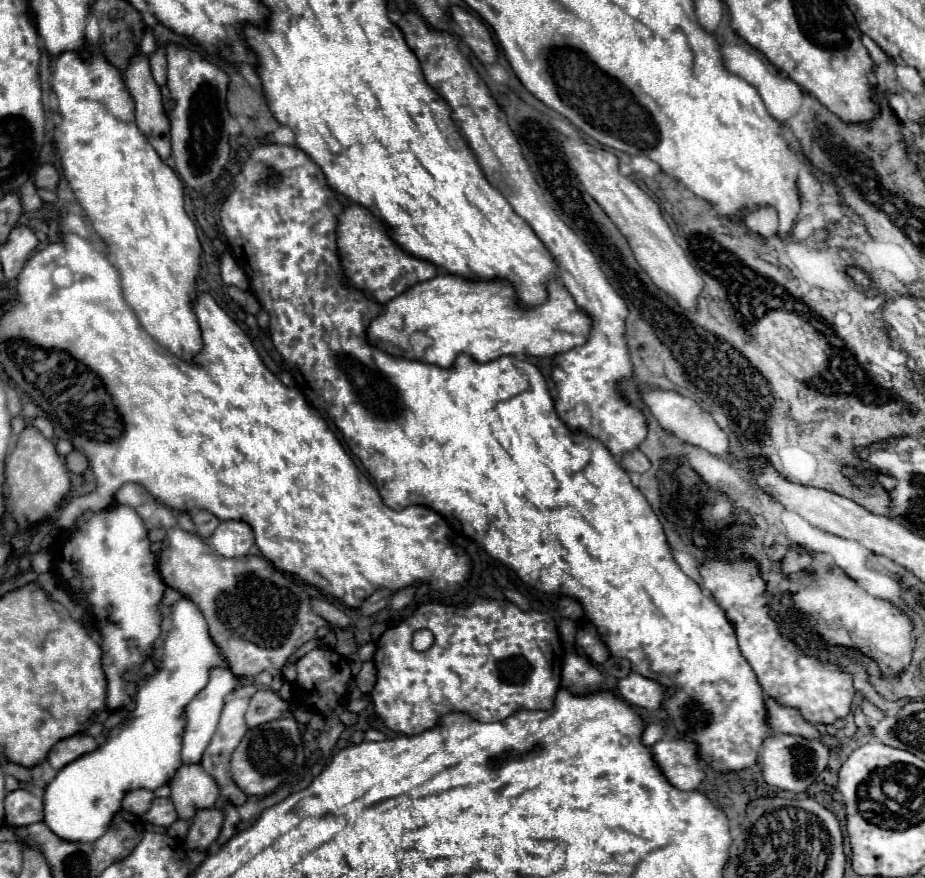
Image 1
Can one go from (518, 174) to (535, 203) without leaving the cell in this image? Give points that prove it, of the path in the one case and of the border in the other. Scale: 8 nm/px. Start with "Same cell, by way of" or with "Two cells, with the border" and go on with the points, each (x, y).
Same cell, by way of (524, 189)

